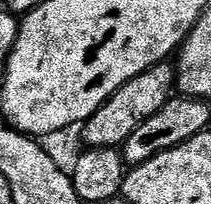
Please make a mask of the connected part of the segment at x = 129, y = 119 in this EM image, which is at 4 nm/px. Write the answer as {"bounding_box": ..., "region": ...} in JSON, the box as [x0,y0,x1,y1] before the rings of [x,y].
{"bounding_box":[81,61,175,147],"region":[[[170,61],[161,62],[141,72],[141,76],[129,80],[129,84],[113,92],[113,96],[105,100],[102,108],[92,118],[82,123],[81,131],[83,130],[83,138],[87,141],[86,145],[88,147],[122,147],[123,142],[129,140],[129,136],[133,136],[133,132],[141,128],[145,120],[149,120],[149,116],[157,116],[157,112],[165,108],[165,104],[171,99],[175,89],[175,68]]]}

